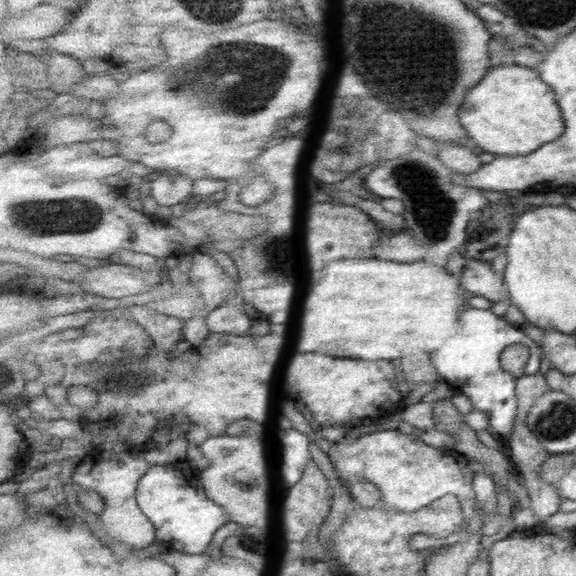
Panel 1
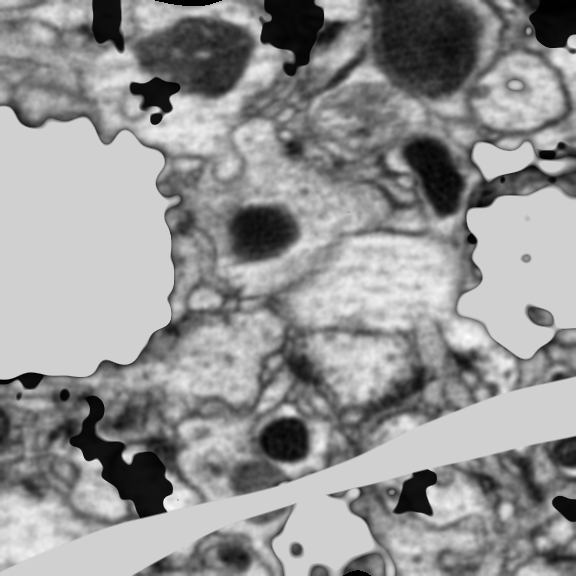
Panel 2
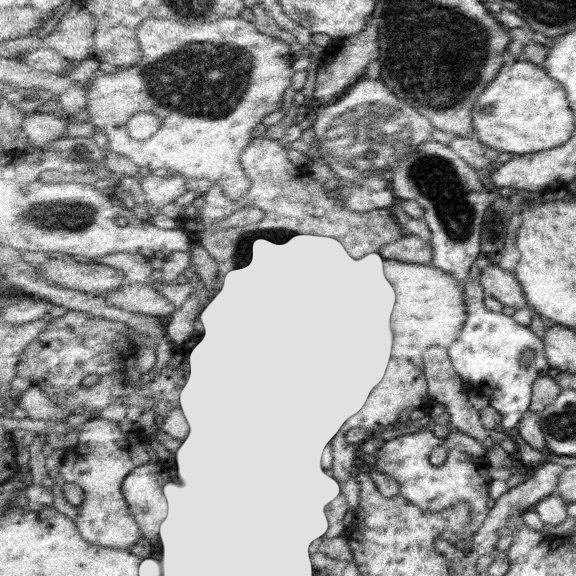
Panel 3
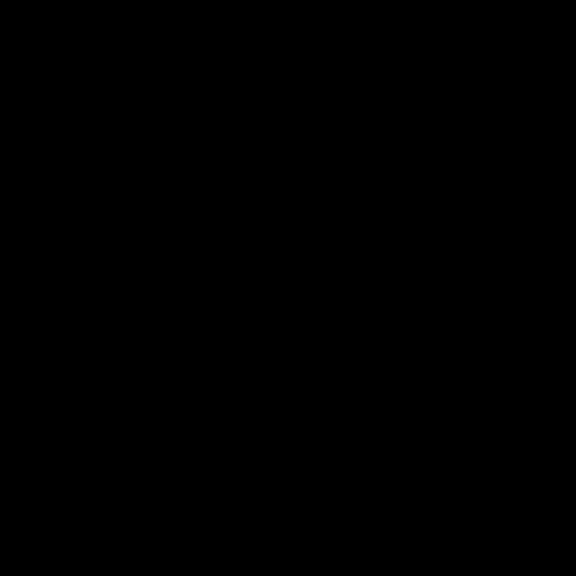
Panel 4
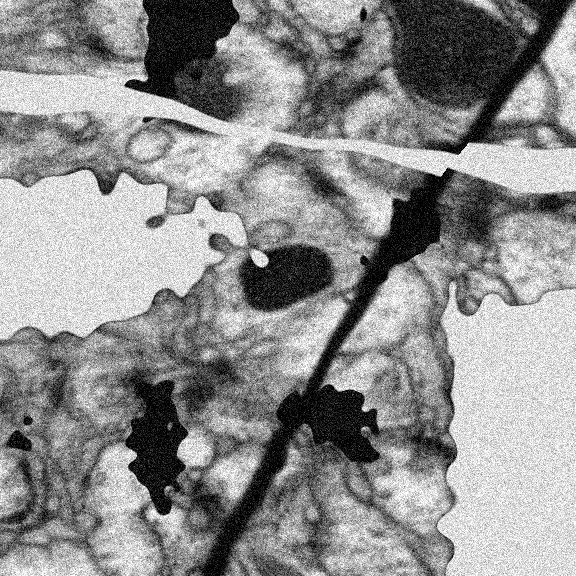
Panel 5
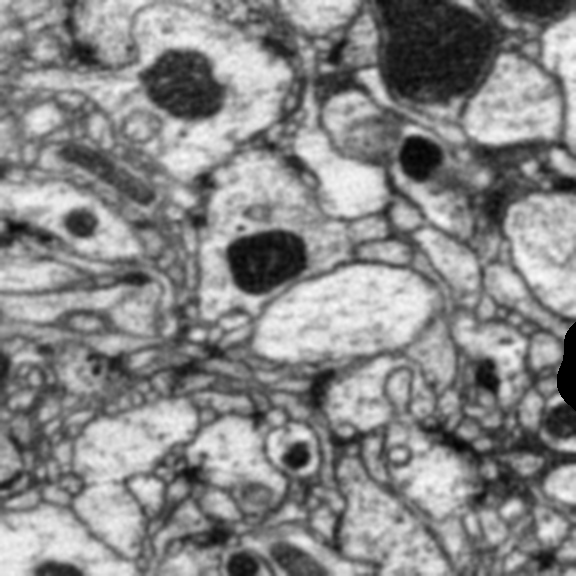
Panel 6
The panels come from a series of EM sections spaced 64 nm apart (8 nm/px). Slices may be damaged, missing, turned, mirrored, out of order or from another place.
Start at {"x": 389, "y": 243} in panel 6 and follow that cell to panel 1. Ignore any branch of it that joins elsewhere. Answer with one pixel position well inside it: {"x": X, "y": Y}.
{"x": 406, "y": 247}

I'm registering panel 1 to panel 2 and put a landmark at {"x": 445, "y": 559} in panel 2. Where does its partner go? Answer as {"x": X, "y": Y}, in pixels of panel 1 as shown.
{"x": 416, "y": 541}

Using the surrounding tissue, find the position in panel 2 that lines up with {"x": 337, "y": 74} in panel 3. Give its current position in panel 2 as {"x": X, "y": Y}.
{"x": 332, "y": 59}

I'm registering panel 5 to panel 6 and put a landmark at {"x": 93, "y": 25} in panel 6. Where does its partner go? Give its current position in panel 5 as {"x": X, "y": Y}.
{"x": 100, "y": 15}

